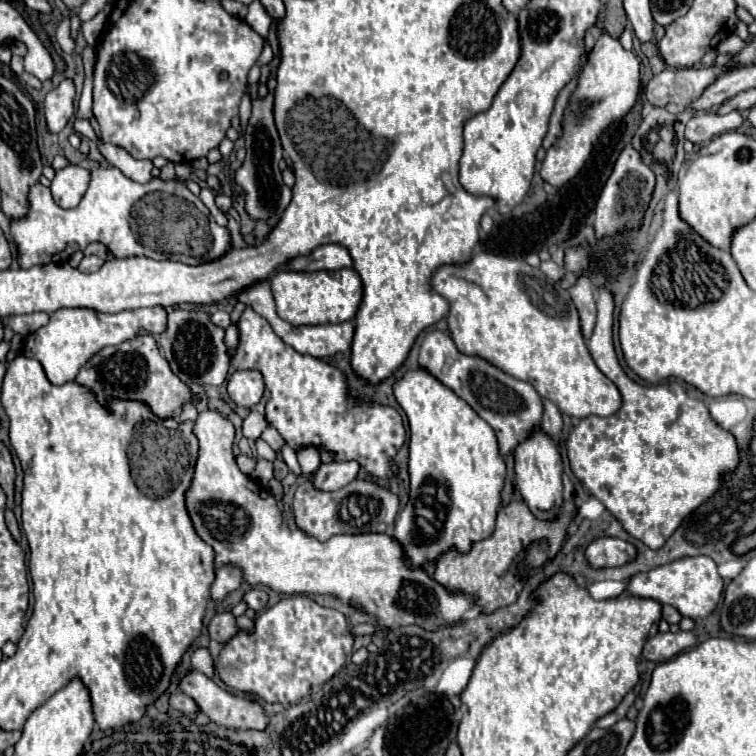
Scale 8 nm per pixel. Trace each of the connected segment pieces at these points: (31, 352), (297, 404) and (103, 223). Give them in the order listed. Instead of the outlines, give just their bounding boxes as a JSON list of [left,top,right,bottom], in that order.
[[22,307,166,385],[232,307,406,479],[10,167,230,269]]

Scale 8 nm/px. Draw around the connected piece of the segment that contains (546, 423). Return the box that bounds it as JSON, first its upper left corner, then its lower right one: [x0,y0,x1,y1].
[542,399,562,439]

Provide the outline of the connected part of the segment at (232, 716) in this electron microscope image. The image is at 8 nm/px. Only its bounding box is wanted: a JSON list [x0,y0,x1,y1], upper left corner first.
[180,669,266,729]

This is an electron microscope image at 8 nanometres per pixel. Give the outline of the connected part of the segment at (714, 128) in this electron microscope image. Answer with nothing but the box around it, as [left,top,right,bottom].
[686,111,742,143]

